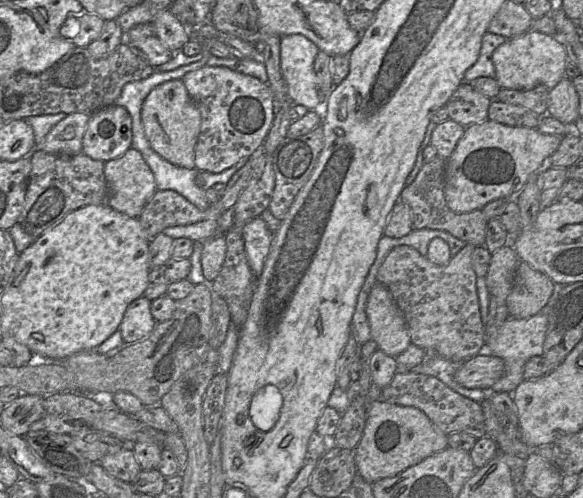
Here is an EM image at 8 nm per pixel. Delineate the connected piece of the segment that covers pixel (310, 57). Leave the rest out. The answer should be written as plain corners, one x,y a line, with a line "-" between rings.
292,34
280,38
281,71
288,86
290,100
294,105
306,107
308,111
321,109
326,102
327,95
320,92
314,71
318,53
319,48
303,35

